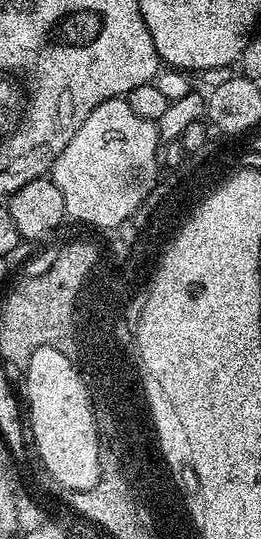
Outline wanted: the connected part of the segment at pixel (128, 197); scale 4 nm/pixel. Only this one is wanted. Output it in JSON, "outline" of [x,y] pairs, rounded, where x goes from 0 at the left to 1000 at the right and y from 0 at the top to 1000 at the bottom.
{"outline":[[[460,180],[372,195],[372,202],[326,217],[310,239],[295,239],[295,247],[280,247],[280,254],[241,269],[241,282],[195,308],[188,330],[218,343],[218,351],[234,351],[249,393],[268,404],[276,399],[295,412],[337,414],[349,421],[437,425],[460,421],[559,373],[575,354],[617,332],[609,317],[617,256],[605,234],[582,223],[510,210],[483,182]]]}

